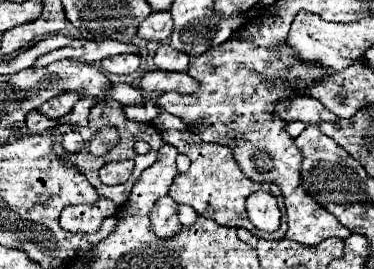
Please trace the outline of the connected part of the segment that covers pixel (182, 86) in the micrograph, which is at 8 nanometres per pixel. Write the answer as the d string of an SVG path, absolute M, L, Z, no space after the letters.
M150 71L140 79L140 89L146 93L166 93L166 91L180 91L188 93L196 89L196 83L190 75L184 73L170 73L170 71Z

